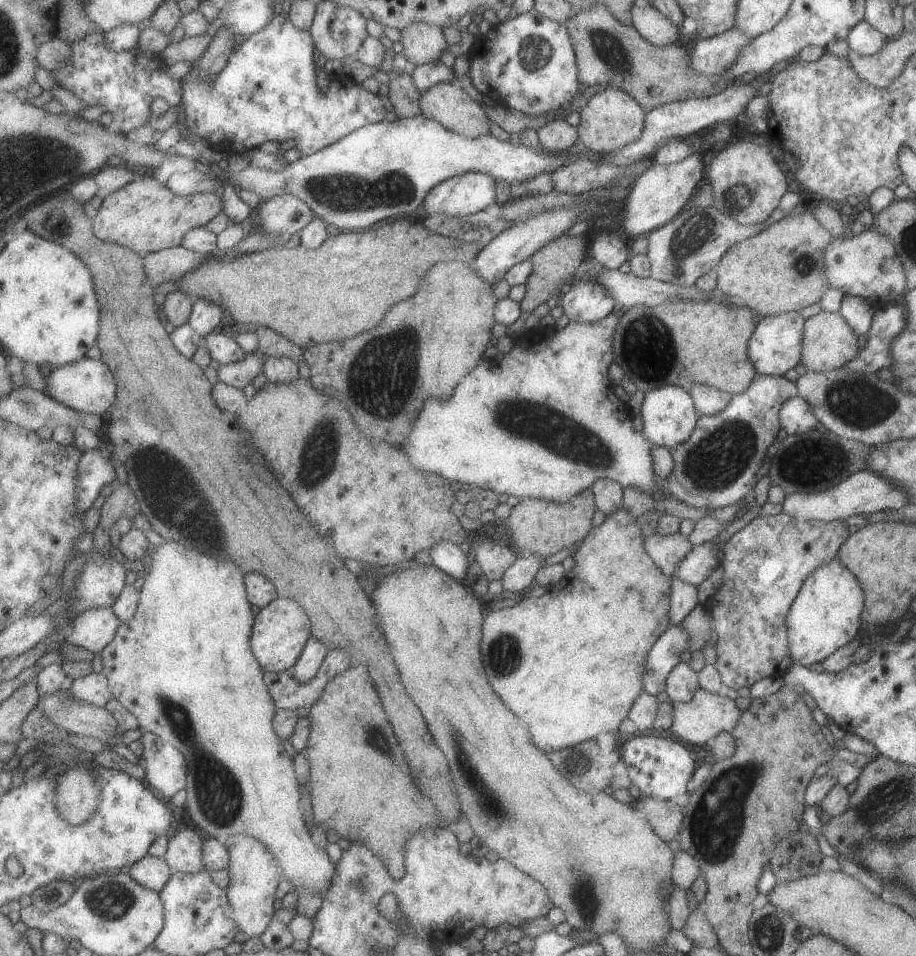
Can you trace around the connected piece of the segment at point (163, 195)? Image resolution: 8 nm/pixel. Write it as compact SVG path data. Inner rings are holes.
M147 174L144 179L130 183L124 188L117 190L114 194L103 194L102 207L93 218L95 235L103 241L128 247L134 252L147 252L148 254L163 251L174 247L181 247L183 239L190 231L206 225L224 212L221 195L216 193L200 193L190 196L180 196L173 193L166 184L152 178L152 174Z

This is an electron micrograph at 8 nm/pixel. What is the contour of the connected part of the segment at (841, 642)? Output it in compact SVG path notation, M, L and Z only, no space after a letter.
M837 556L830 562L818 565L803 580L786 615L788 656L792 664L808 668L853 640L859 632L863 606L864 593L858 581L839 563Z

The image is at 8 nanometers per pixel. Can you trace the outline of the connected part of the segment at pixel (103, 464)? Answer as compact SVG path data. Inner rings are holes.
M99 449L81 456L79 474L79 495L76 497L76 508L79 513L87 510L89 512L105 485L111 485L119 478L116 466L113 466Z

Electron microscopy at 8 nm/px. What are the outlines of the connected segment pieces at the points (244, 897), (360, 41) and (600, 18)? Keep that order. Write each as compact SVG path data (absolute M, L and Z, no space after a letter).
M234 835L226 846L231 854L229 870L232 882L228 889L228 898L233 908L234 920L237 927L250 938L262 936L275 916L275 894L283 879L276 854L263 841L248 835Z
M332 1L318 4L316 18L310 32L318 50L327 59L348 61L357 53L369 37L367 18L348 5Z
M591 2L588 9L575 11L574 16L566 22L575 46L578 64L580 66L580 82L597 90L607 86L620 89L632 97L644 111L665 105L666 103L683 101L684 99L702 98L705 94L709 97L722 92L729 84L721 81L718 76L697 75L688 68L688 55L683 48L683 43L676 42L663 47L651 45L644 40L631 25L617 21L603 4Z

